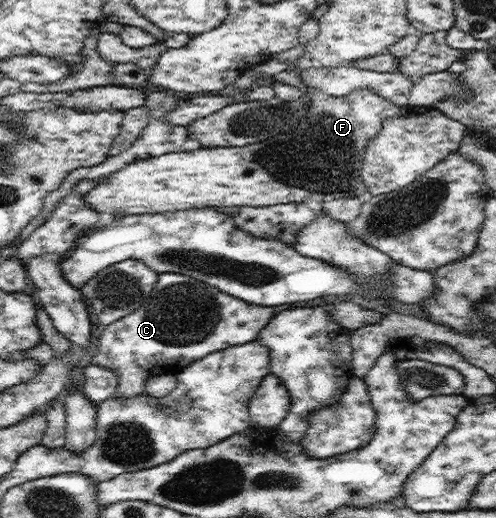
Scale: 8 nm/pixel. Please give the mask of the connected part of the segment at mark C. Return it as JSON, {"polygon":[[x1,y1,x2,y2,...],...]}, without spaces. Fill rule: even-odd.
{"polygon":[[174,273,159,275,152,293,127,316,116,320,103,331,97,351,88,355,93,364,104,366,116,372,119,384,114,396,131,398,145,393,145,382,151,376,160,374,179,374,179,371,193,361,201,360,212,352,225,350,233,346,251,343,259,337,275,314,270,306,251,304,235,298,201,280]]}

